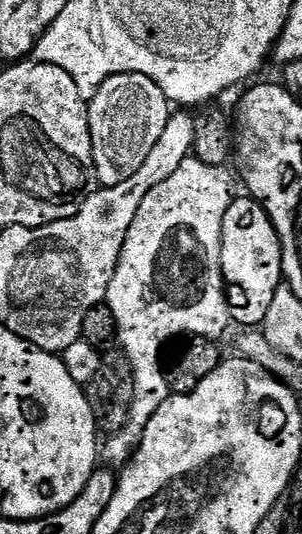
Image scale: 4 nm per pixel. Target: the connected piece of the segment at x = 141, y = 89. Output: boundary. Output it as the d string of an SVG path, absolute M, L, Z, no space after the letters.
M119 73L99 85L88 105L97 182L101 187L114 187L139 173L151 148L159 142L163 129L167 129L171 104L163 89L159 89L151 77L143 77L139 73Z

